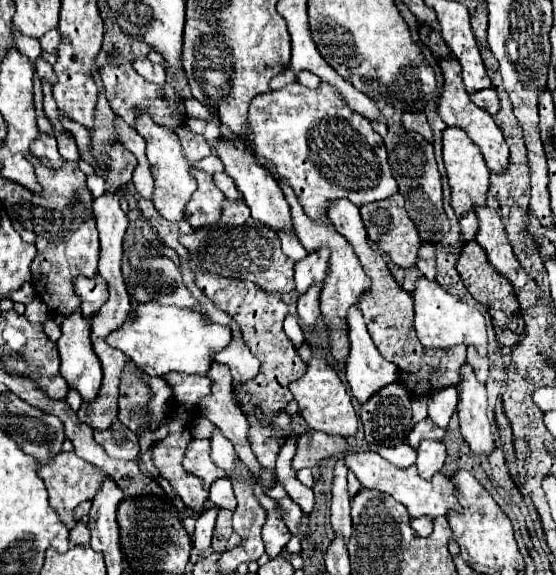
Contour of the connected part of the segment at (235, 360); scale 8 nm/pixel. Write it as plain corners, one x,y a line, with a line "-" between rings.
231,340
231,344
223,352
215,354
215,362
229,366
235,384
245,384
253,380
261,366
259,360
249,352
243,340

